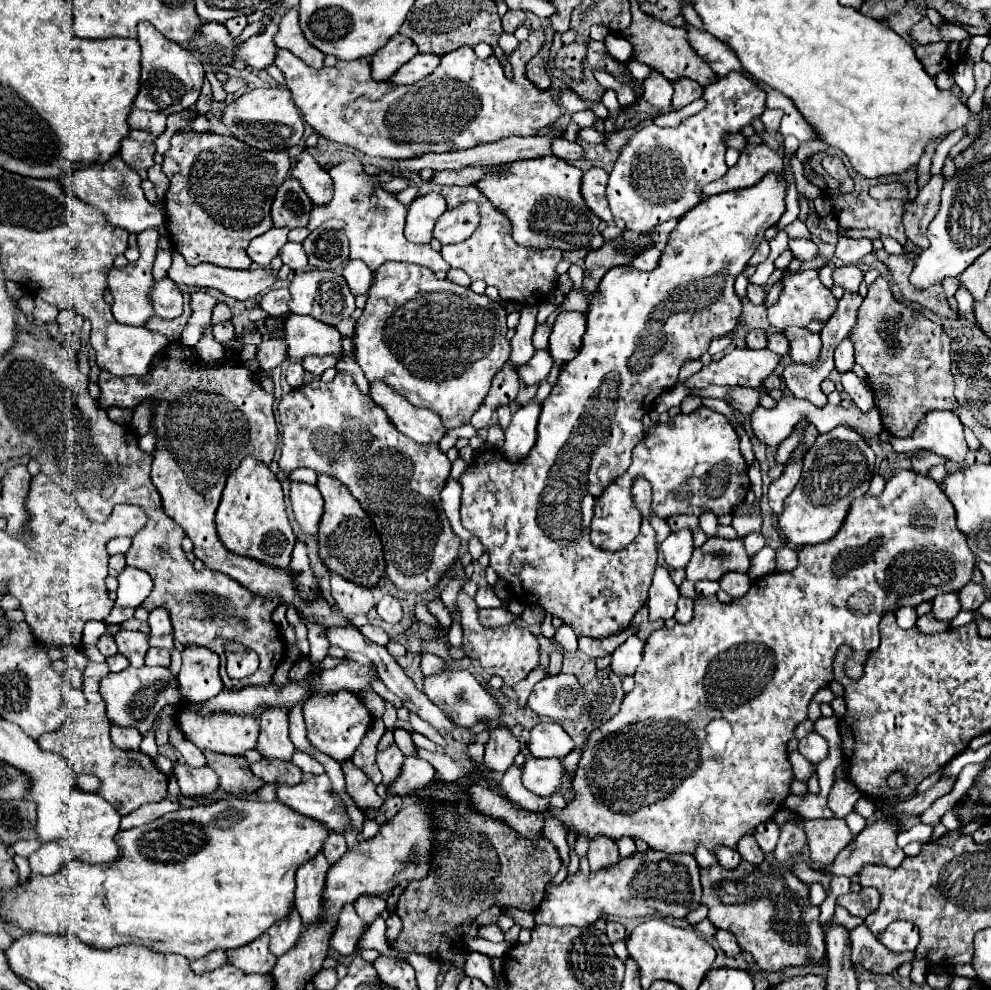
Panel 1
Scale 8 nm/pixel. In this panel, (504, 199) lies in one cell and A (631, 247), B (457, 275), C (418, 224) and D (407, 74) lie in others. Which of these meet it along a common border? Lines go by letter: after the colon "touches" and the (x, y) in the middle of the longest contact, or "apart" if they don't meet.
A: touches (597, 249)
B: apart
C: apart
D: apart

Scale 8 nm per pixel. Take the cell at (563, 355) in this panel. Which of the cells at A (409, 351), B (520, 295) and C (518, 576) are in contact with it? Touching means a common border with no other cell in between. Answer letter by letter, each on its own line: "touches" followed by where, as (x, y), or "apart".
A: apart
B: apart
C: touches (580, 345)

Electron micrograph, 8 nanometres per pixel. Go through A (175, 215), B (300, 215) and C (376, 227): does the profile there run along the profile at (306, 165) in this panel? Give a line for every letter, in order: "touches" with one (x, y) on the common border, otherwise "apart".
A: touches (290, 167)
B: touches (303, 189)
C: touches (332, 190)

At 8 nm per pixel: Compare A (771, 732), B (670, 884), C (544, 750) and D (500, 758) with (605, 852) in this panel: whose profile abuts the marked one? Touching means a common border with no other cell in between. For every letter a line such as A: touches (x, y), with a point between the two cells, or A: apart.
A: touches (602, 835)
B: touches (607, 867)
C: apart
D: apart

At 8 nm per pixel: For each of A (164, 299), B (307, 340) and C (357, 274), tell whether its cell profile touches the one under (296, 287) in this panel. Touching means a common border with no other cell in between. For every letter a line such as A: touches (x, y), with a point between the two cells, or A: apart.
A: apart
B: touches (314, 318)
C: touches (347, 283)

